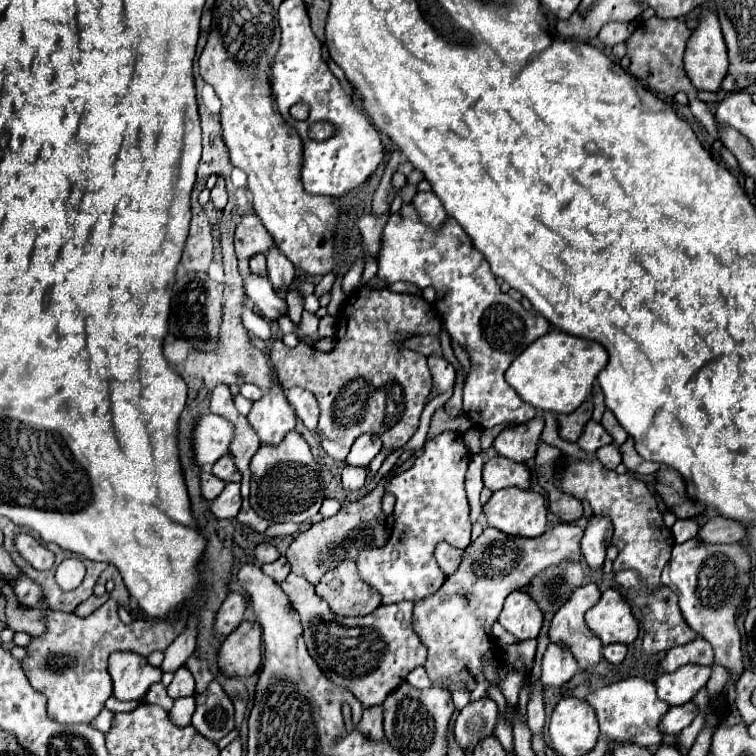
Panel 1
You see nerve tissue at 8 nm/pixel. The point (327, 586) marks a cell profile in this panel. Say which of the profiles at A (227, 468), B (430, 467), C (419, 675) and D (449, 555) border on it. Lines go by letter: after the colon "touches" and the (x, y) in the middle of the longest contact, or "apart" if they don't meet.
A: apart
B: touches (366, 583)
C: apart
D: apart

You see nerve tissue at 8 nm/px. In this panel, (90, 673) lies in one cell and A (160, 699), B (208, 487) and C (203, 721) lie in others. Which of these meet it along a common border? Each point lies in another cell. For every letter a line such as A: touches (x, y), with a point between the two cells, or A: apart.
A: apart
B: apart
C: apart

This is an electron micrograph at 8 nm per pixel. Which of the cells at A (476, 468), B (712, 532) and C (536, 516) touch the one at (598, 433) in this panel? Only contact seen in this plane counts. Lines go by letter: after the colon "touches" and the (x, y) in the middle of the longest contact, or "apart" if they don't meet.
A: apart
B: apart
C: apart

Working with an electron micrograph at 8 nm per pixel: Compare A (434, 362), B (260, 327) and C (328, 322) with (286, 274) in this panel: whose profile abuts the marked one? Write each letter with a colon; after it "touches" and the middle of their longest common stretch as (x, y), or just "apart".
A: apart
B: apart
C: apart

